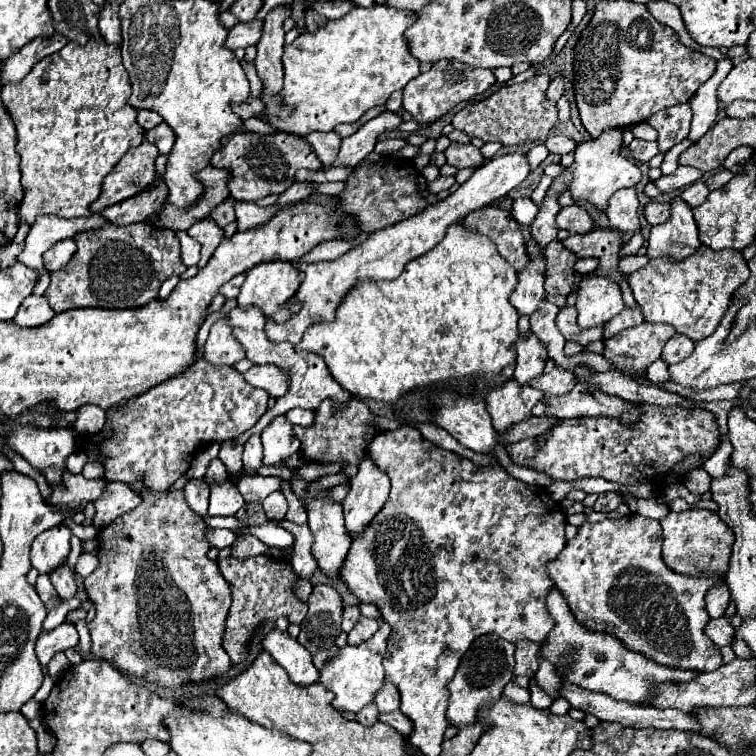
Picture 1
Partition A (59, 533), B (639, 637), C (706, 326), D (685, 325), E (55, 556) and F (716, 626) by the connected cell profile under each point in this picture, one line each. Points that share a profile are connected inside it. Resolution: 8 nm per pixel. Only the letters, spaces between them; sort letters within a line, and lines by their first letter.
A E
B
C D
F

